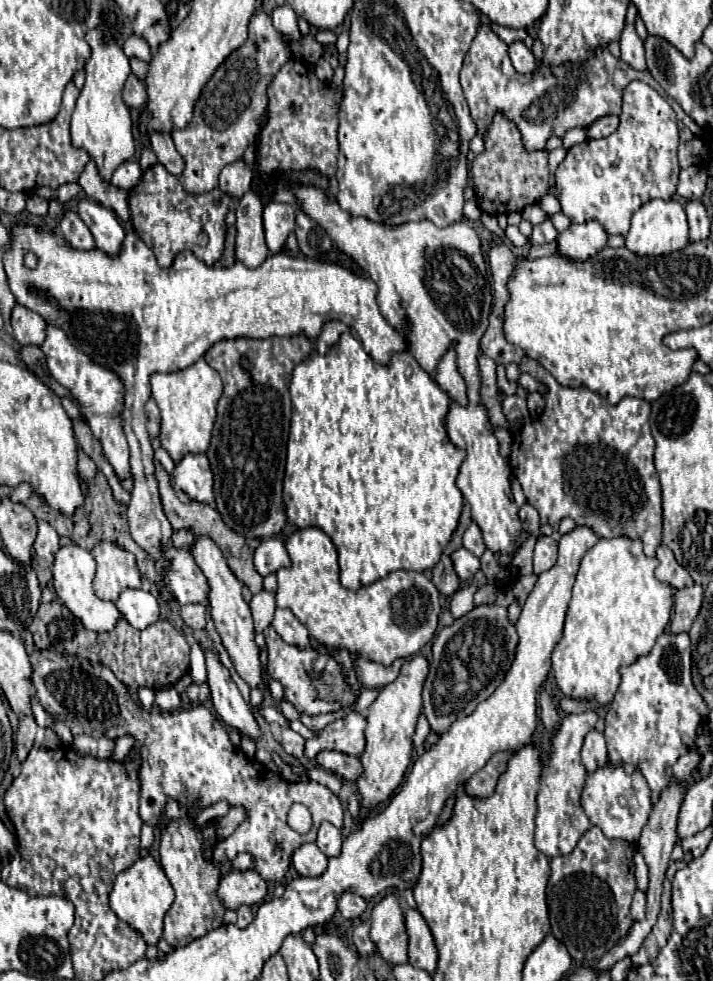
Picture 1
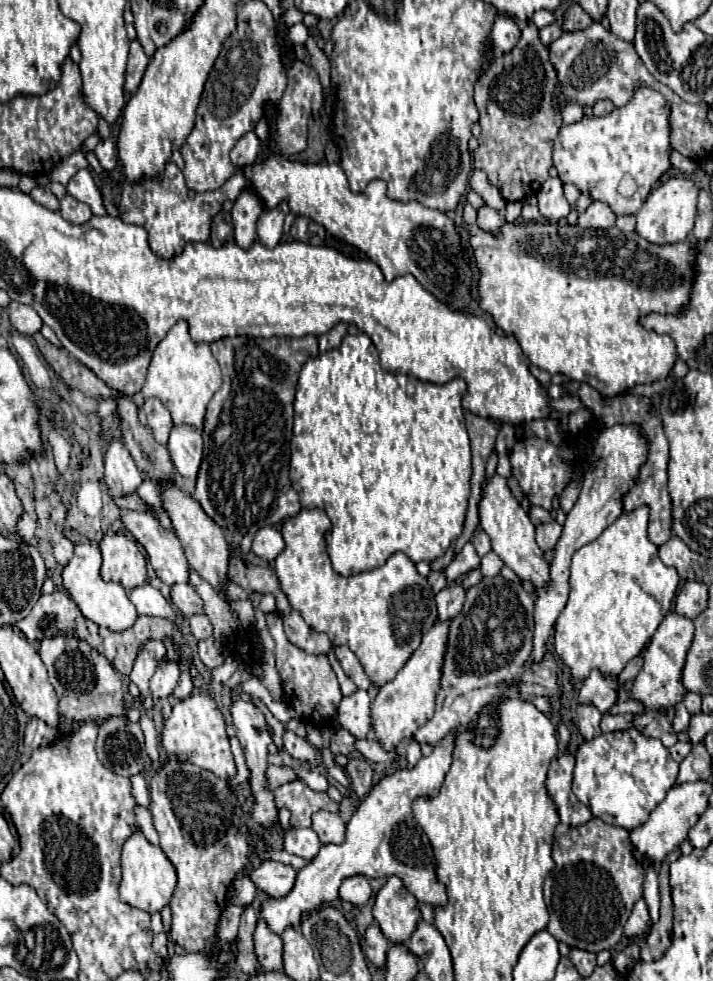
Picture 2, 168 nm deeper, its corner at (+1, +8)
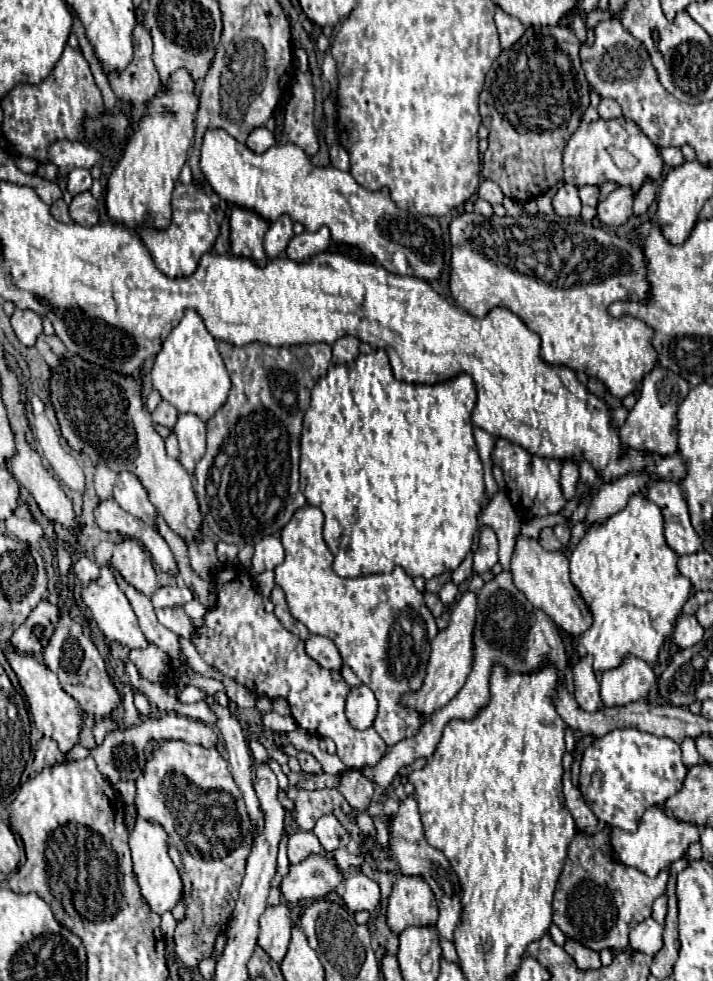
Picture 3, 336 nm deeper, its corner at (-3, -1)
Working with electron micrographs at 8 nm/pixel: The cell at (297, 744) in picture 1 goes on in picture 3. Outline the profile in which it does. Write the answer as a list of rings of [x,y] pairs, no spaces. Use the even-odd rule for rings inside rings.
[[[300,751],[298,753],[298,761],[300,761],[300,767],[302,767],[302,771],[304,773],[322,773],[322,767],[320,767],[320,763],[314,759],[314,755],[310,755],[310,753],[306,753],[306,751]]]

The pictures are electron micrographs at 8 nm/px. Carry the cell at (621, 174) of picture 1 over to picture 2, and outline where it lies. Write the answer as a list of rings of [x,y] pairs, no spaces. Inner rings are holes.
[[[640,88],[626,106],[616,108],[608,116],[582,116],[582,120],[562,126],[558,138],[554,140],[554,166],[564,184],[578,186],[582,194],[610,204],[614,214],[622,216],[636,214],[640,210],[652,186],[670,168],[670,150],[670,122],[666,100],[652,88]]]

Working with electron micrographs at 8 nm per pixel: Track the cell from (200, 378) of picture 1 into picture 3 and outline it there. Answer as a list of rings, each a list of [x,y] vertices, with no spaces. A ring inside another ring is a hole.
[[[188,309],[182,321],[162,343],[162,351],[154,359],[152,385],[164,401],[178,409],[178,413],[194,413],[202,421],[212,419],[214,413],[224,405],[230,391],[230,377],[218,353],[218,343],[206,331],[196,311]]]

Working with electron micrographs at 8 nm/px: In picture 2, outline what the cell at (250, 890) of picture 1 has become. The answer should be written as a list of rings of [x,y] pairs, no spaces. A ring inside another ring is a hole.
[[[266,860],[266,862],[262,862],[258,868],[254,868],[250,872],[250,878],[268,896],[284,898],[294,888],[296,874],[298,872],[288,864]]]

